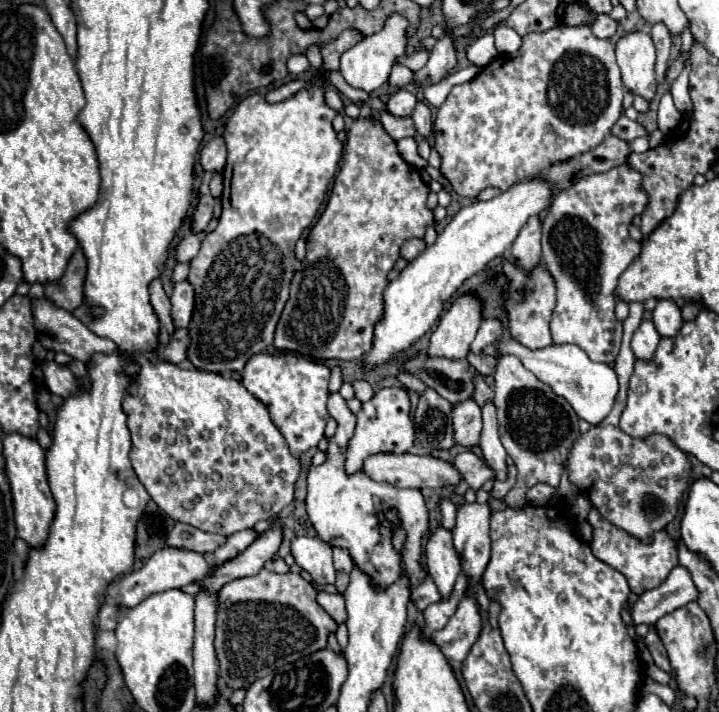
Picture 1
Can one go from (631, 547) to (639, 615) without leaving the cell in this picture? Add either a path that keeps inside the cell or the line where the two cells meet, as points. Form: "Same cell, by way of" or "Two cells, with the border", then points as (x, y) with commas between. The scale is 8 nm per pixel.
Two cells, with the border (639, 595), (646, 592), (646, 590), (660, 586), (662, 582), (666, 581), (670, 572), (679, 565)

